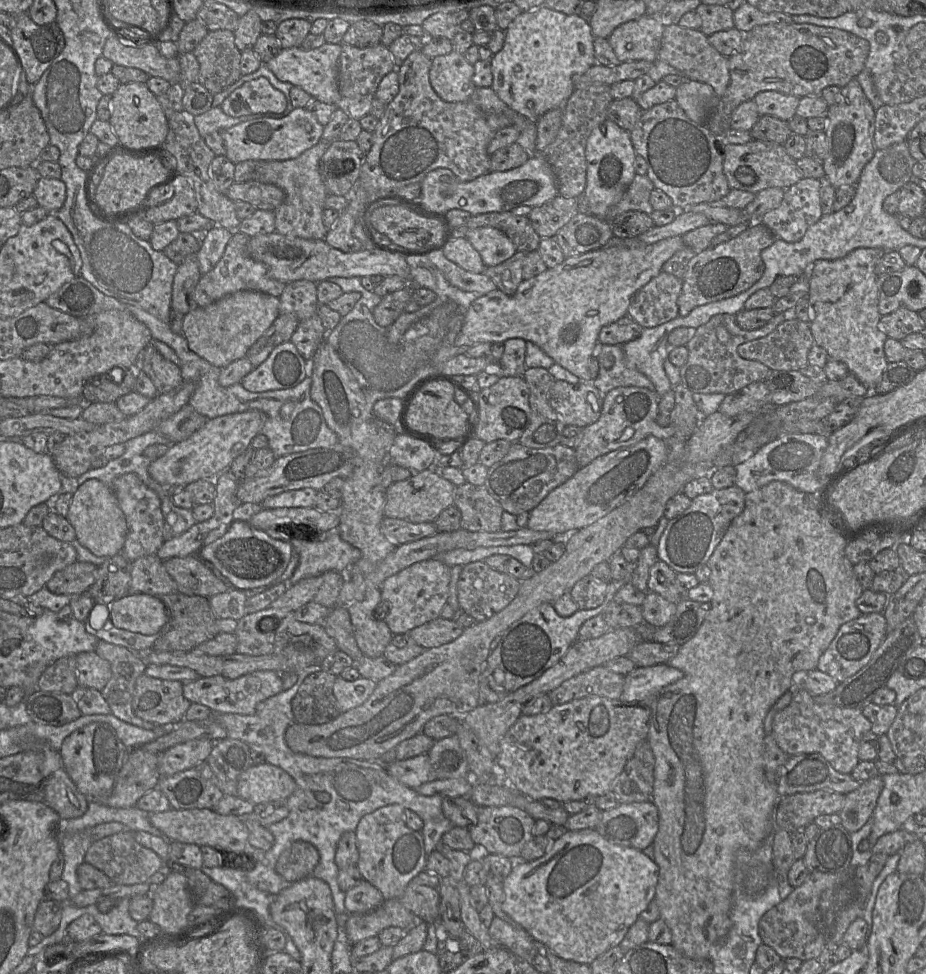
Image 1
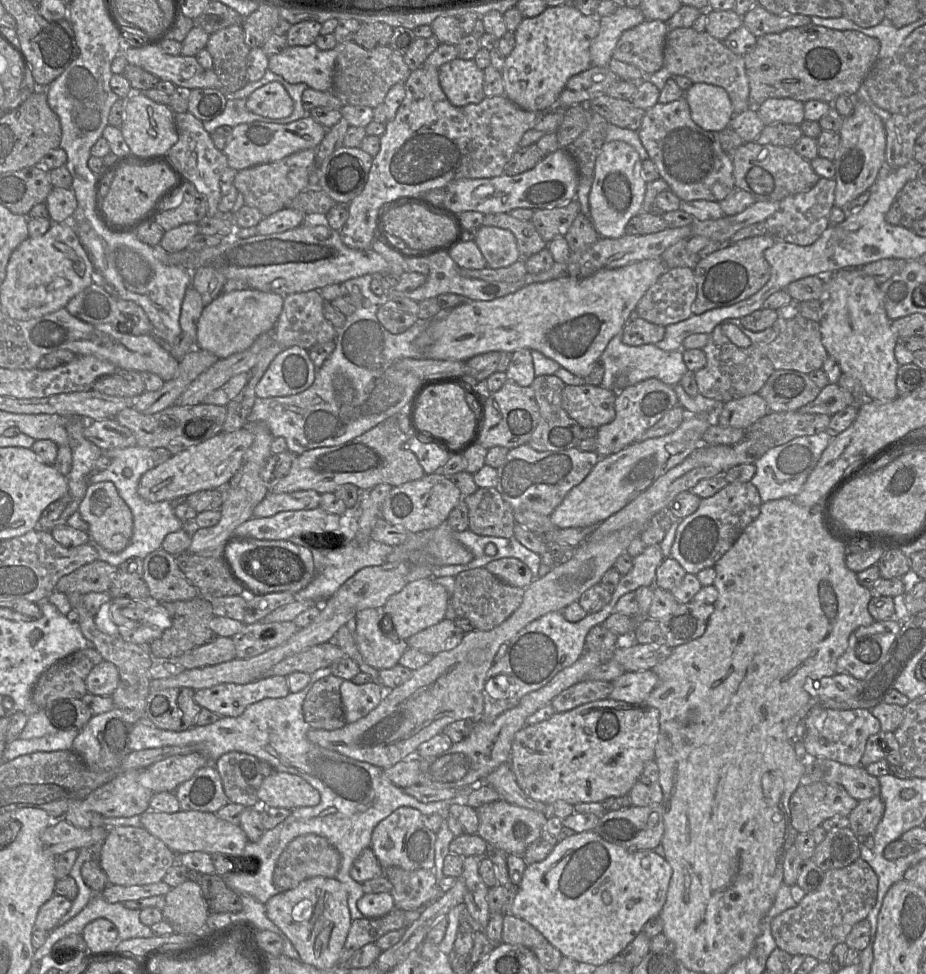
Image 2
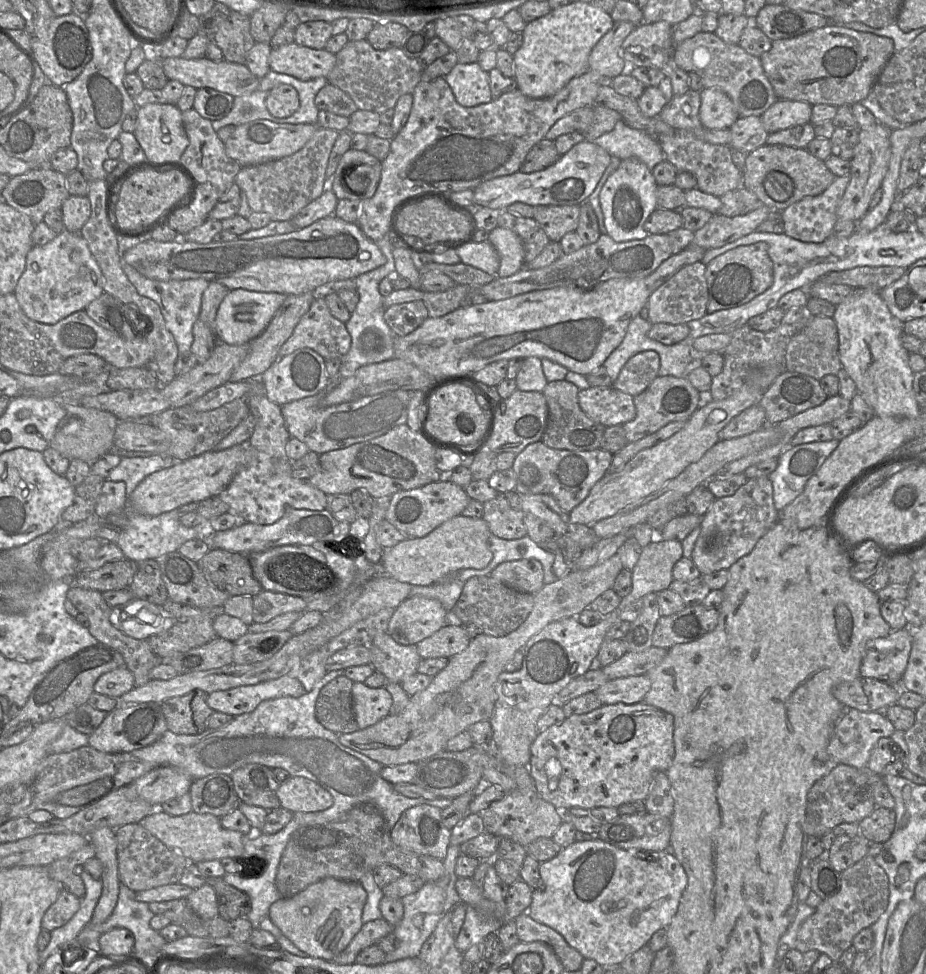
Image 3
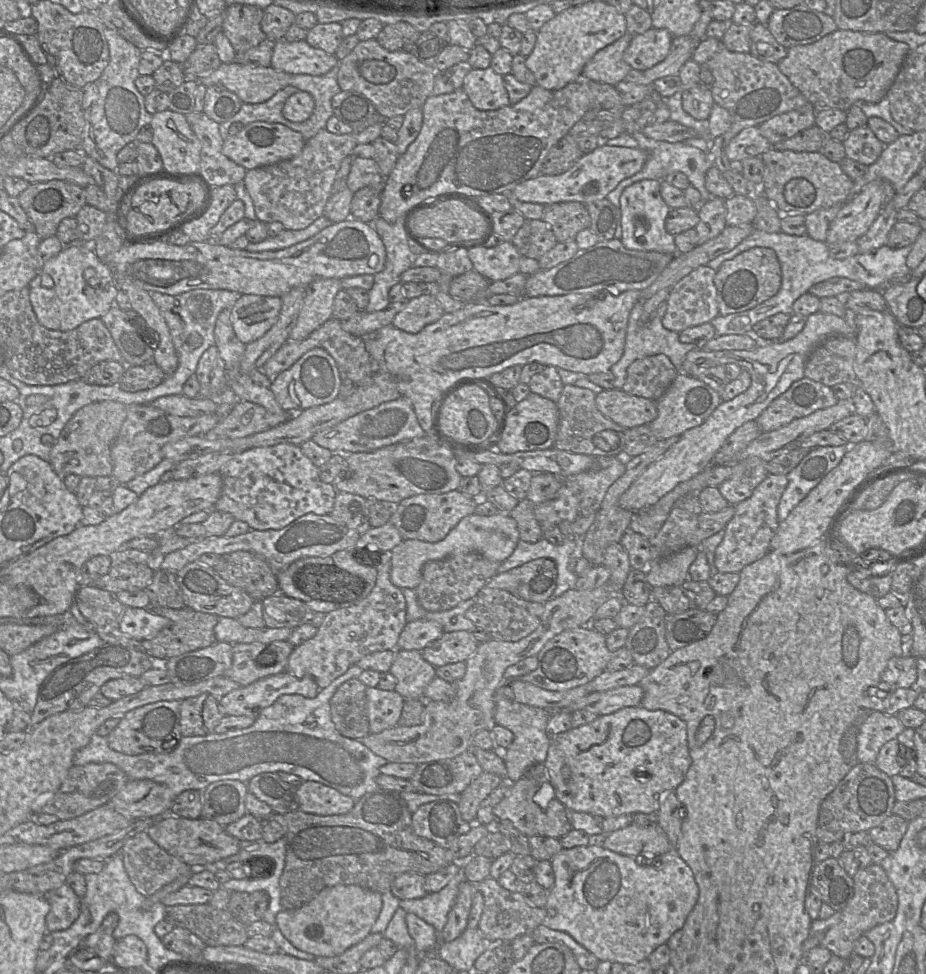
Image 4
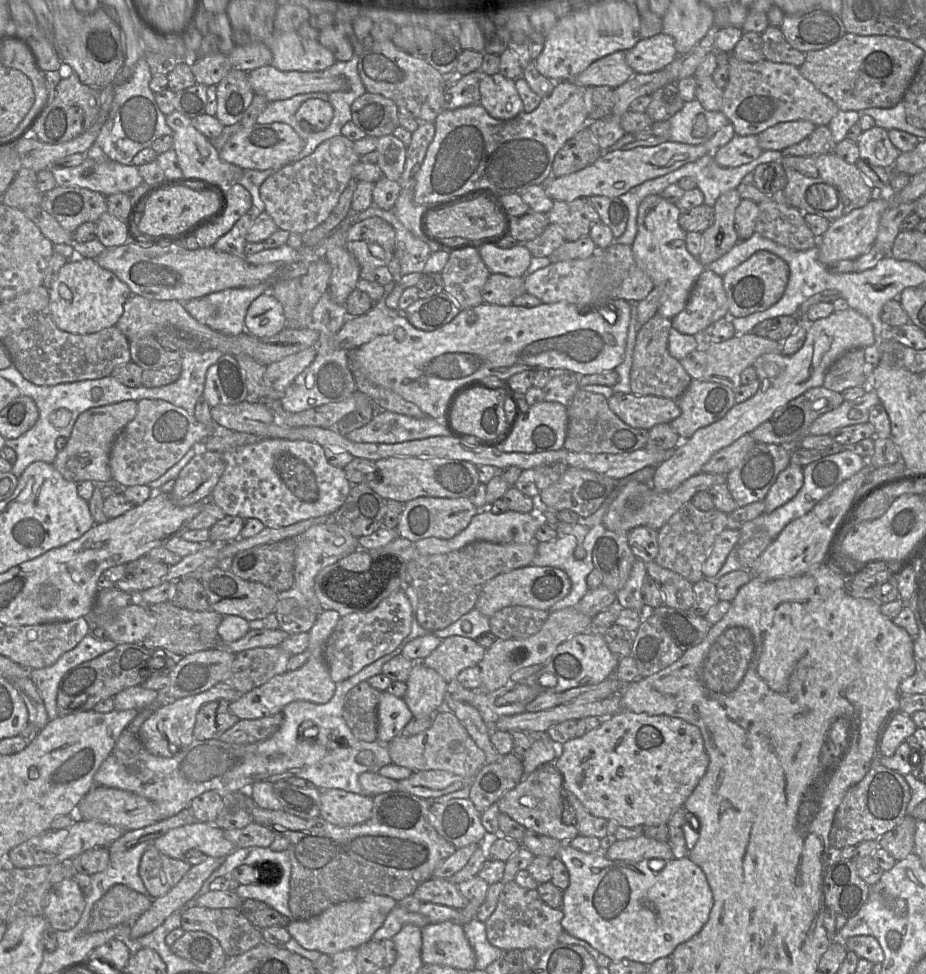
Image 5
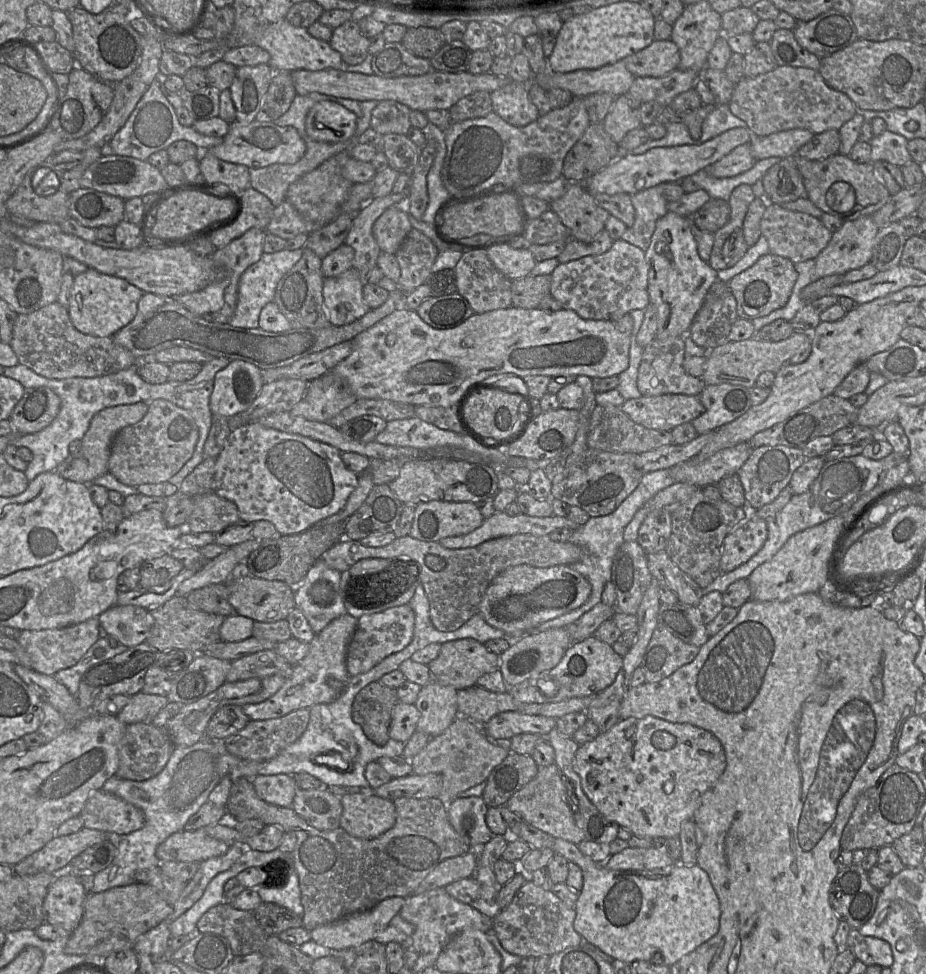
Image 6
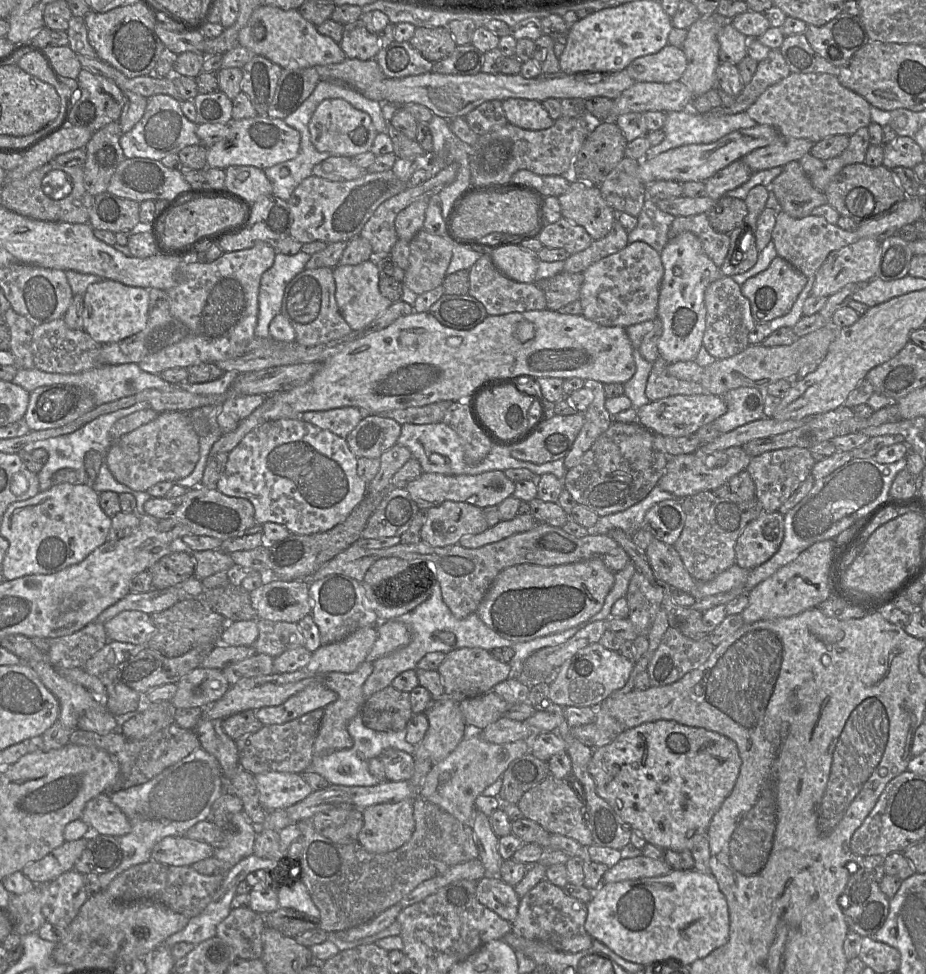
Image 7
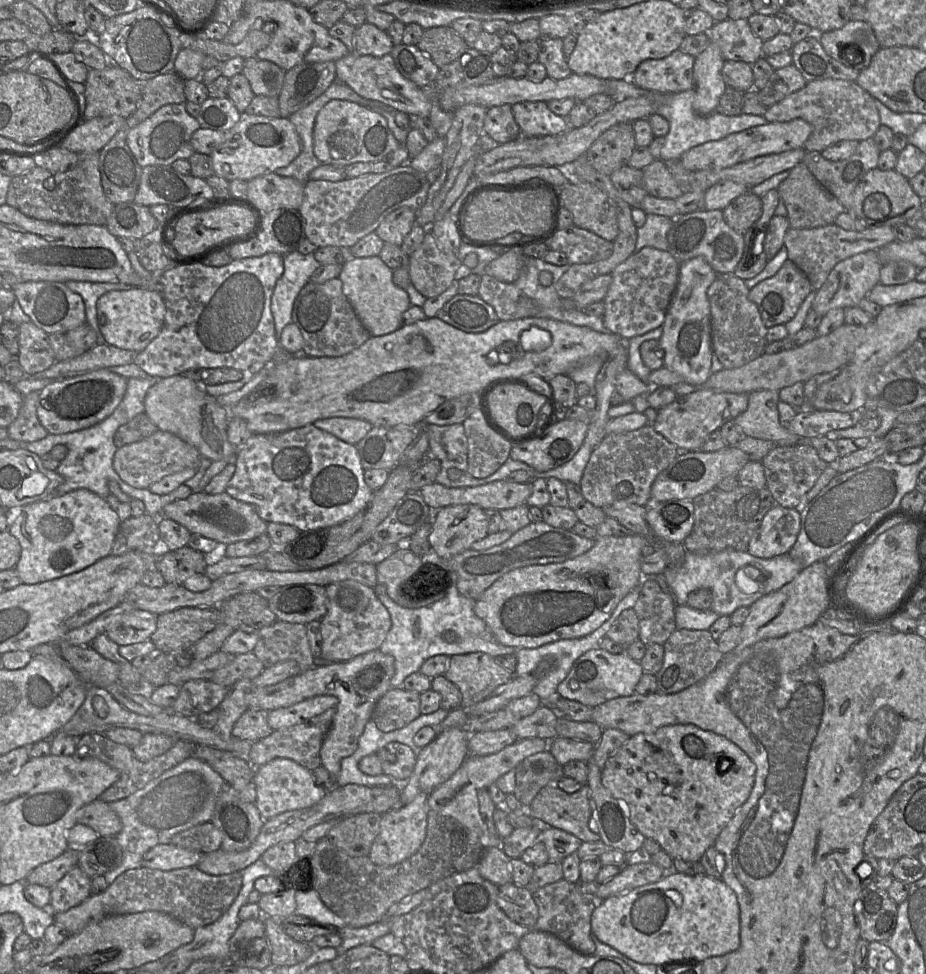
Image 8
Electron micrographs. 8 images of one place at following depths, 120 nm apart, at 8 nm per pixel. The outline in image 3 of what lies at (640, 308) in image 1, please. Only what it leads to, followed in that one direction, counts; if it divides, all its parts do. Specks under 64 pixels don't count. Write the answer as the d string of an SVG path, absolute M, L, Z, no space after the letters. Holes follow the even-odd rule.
M702 261L689 264L654 290L646 303L647 320L652 324L666 323L672 325L687 324L707 314L708 289L705 278L706 265Z

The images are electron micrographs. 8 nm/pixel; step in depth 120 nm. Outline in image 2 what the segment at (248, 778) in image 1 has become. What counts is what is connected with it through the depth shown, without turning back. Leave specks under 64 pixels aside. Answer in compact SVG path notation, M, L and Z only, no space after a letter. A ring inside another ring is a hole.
M275 771L264 777L257 796L260 806L293 810L320 803L319 791L300 776Z

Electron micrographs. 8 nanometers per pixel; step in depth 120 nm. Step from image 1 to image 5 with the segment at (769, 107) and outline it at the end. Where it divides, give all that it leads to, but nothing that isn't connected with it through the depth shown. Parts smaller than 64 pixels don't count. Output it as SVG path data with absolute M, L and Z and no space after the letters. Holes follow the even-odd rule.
M806 120L778 123L757 135L758 145L763 151L782 151L804 140L815 127Z

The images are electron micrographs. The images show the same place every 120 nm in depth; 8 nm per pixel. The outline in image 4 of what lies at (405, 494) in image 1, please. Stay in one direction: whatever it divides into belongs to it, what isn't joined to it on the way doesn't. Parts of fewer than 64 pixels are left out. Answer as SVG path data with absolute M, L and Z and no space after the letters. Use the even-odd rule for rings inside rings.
M459 490L442 494L420 494L406 498L398 503L390 521L400 532L403 540L439 542L468 515L475 514L478 499L470 498Z

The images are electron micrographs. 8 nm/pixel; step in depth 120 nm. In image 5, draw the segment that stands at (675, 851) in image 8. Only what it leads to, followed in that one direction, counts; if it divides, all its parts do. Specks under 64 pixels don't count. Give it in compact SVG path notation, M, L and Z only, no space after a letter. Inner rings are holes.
M620 711L604 718L597 728L582 737L562 744L554 765L562 774L567 789L590 814L632 828L667 825L705 775L709 757L698 727L676 717Z

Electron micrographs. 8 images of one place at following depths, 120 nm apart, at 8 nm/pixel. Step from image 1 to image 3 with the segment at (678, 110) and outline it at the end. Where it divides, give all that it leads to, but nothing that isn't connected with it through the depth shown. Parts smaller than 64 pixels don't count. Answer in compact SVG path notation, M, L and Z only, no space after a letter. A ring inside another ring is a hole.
M689 90L681 96L674 96L667 102L659 114L659 118L673 127L675 133L658 135L654 138L657 138L656 140L665 155L665 161L671 163L678 173L692 174L697 181L697 189L720 198L741 186L742 172L732 161L730 146L711 144L703 140L705 128L699 119L700 105L700 92Z

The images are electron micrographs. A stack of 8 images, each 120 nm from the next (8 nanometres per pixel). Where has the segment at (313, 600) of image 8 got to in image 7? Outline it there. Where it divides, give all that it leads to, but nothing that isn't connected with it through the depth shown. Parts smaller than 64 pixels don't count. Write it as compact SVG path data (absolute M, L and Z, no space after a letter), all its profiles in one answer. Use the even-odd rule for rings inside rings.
M267 579L249 595L258 619L297 623L311 612L309 584L299 580Z

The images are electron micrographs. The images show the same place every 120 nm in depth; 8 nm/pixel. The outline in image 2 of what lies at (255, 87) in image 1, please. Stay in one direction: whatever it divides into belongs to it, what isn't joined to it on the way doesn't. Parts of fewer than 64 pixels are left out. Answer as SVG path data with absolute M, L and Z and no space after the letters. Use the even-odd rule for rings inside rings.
M270 82L246 98L246 107L261 116L280 119L288 117L293 112L294 103L280 83Z

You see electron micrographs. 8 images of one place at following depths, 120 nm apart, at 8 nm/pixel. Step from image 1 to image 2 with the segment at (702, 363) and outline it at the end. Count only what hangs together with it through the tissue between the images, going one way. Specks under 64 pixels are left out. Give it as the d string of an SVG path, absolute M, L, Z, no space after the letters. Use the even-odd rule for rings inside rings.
M779 317L771 327L760 332L746 329L740 319L727 319L724 323L735 325L750 339L751 345L748 348L739 348L734 345L723 333L722 324L720 324L716 326L707 344L702 348L707 359L705 367L694 372L699 394L722 403L759 393L776 371L767 357L767 345L785 328L787 320Z

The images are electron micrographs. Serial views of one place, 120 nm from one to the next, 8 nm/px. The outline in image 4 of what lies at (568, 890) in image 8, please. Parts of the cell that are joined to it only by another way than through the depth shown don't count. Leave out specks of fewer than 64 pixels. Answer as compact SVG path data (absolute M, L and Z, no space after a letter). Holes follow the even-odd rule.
M491 877L473 884L484 899L483 913L478 928L492 943L511 942L518 936L530 935L534 929L543 925L542 922L547 916L546 909L532 905L522 893L506 890L497 879Z

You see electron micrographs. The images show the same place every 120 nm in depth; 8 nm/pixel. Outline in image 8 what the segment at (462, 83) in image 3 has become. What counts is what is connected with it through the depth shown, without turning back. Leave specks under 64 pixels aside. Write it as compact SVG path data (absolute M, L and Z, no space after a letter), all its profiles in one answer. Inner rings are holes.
M521 102L511 105L522 137L558 135L567 132L567 118L553 113L546 102Z

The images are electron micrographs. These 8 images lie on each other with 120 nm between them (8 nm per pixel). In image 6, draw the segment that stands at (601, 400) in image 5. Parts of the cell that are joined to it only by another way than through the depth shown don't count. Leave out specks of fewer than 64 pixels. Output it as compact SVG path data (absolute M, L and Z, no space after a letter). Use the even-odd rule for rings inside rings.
M597 404L591 415L587 433L588 448L614 453L639 454L672 444L674 443L670 431L645 428L635 423L620 407L615 405Z

